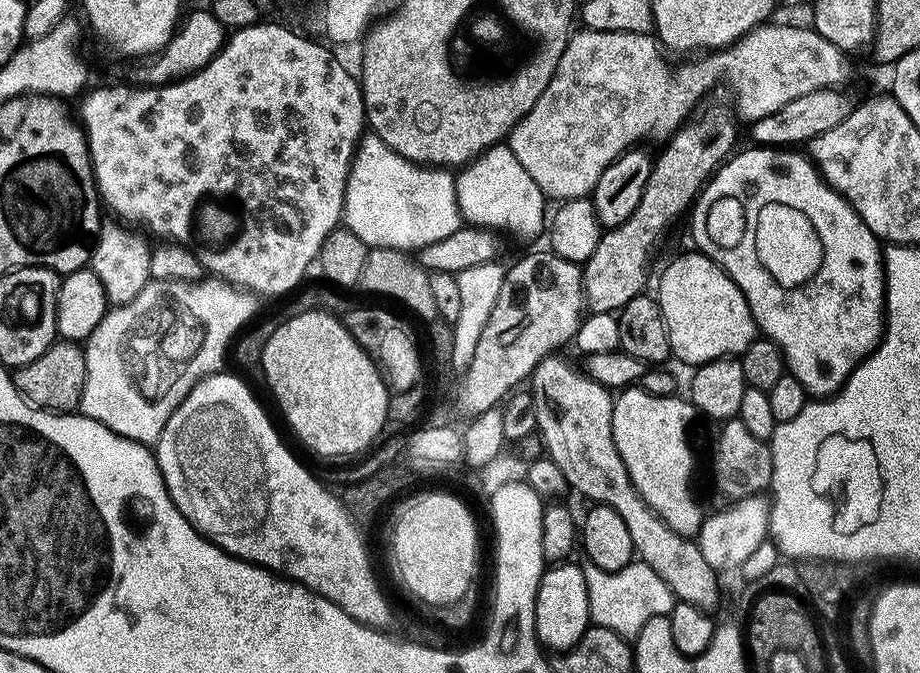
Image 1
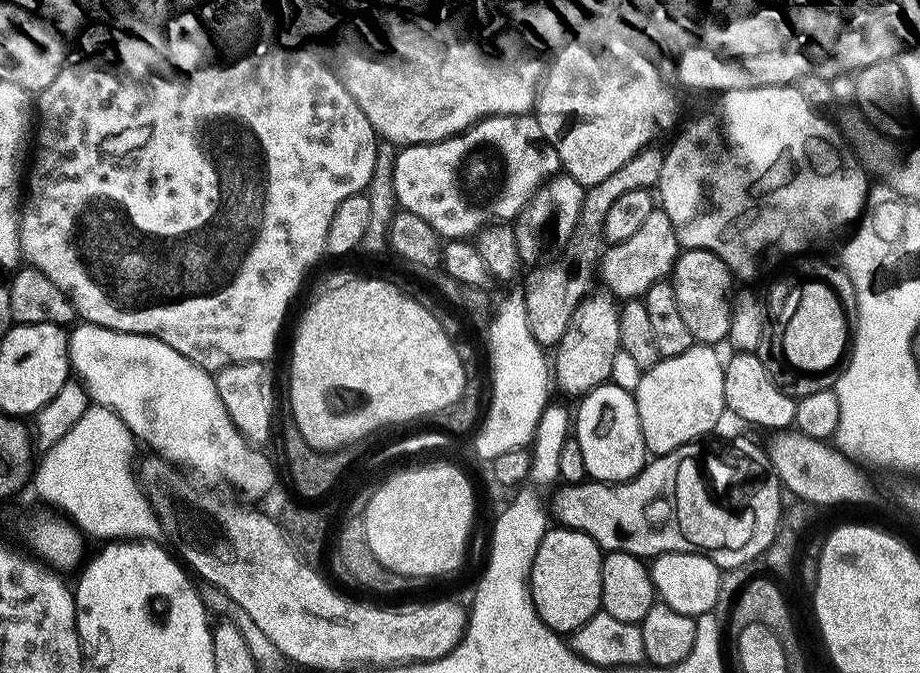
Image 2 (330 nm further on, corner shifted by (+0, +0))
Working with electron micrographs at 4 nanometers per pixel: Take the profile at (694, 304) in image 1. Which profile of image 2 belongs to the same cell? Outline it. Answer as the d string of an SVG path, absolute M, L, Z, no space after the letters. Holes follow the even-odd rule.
M698 250L685 251L676 264L674 283L678 294L678 304L682 306L682 318L690 334L694 334L697 345L720 346L728 339L734 303L734 274L718 254Z

